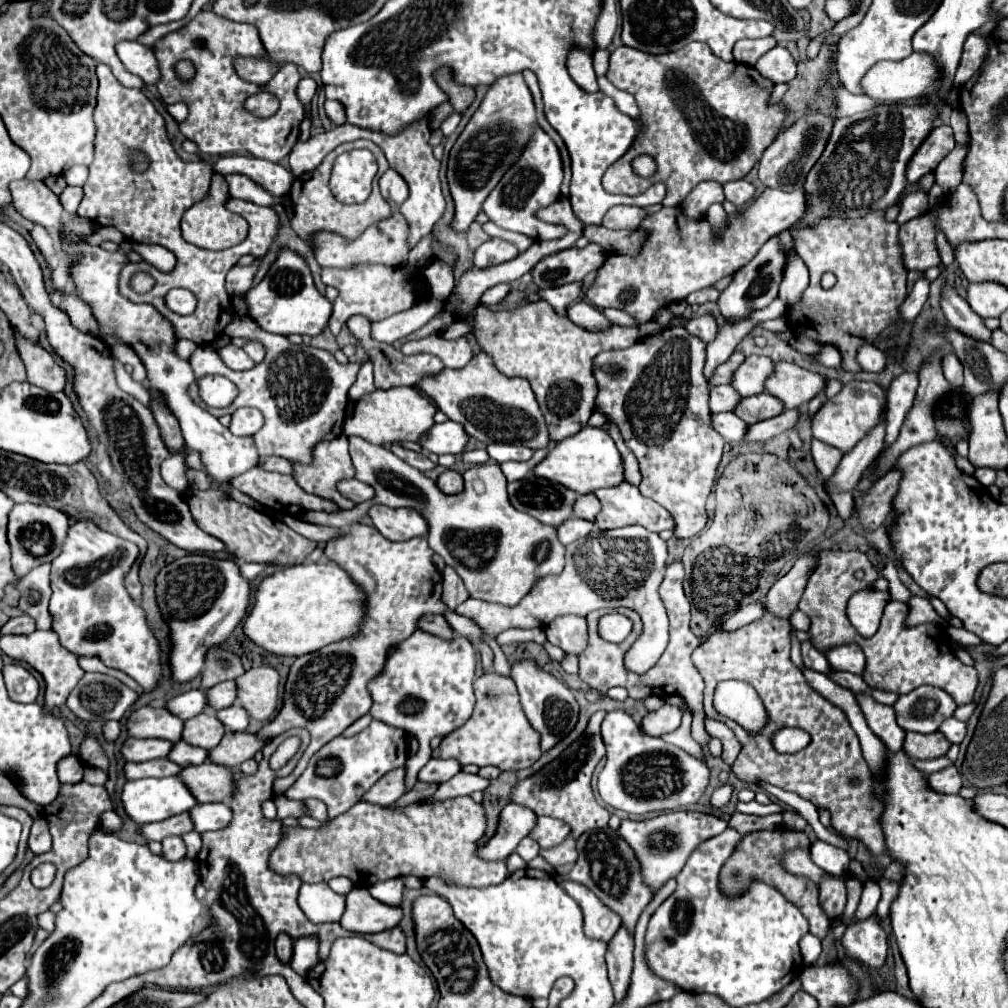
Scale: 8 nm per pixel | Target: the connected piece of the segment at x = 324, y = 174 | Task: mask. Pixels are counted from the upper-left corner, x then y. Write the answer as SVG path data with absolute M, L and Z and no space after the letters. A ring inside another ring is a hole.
M359 139L353 141L353 143L343 143L336 147L325 159L323 159L323 165L319 165L315 171L309 171L309 173L303 173L301 177L295 179L295 185L291 187L289 191L289 197L291 197L291 207L293 207L293 219L291 219L291 227L293 231L297 233L297 237L301 241L305 241L311 249L315 249L315 241L313 237L321 231L329 231L329 233L337 233L341 237L345 237L347 241L353 241L357 239L367 227L383 221L383 219L389 219L391 217L391 207L389 203L381 197L379 193L379 187L377 187L377 181L379 177L389 169L387 165L387 159L383 155L383 151L379 147L375 147L375 143L371 143L369 140ZM349 149L369 149L377 163L379 163L379 171L375 175L375 183L373 183L373 191L371 195L367 197L367 201L359 203L359 205L343 205L339 203L335 197L331 197L331 189L329 189L329 173L331 173L331 167L333 167L333 161L337 159L342 153L349 151Z

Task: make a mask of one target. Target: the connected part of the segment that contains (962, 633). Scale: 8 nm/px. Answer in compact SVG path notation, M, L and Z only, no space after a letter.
M949 627L948 633L954 642L961 643L964 646L980 645L983 643L977 635L964 628Z

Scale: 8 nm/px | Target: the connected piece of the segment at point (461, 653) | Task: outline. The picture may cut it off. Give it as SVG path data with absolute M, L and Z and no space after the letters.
M417 629L389 653L383 671L367 685L373 699L373 707L369 711L371 717L403 729L419 741L417 753L410 756L405 764L407 792L418 781L419 769L431 759L429 741L433 737L445 737L471 717L475 705L475 667L475 649L465 637L455 635L453 641L445 641Z

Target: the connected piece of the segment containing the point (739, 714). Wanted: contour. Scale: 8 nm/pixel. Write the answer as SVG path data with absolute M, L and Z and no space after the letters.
M729 680L719 683L715 687L713 705L721 715L737 721L749 733L755 733L767 721L767 713L761 699L745 681Z

